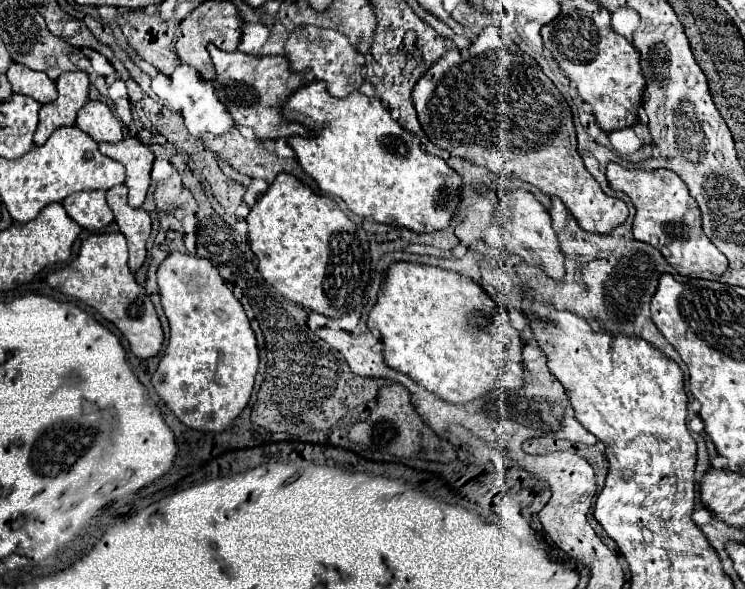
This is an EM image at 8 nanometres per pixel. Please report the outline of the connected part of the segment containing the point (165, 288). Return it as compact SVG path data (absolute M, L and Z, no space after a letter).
M171 253L157 269L157 285L171 335L153 387L187 427L223 431L245 409L253 391L259 351L249 319L217 269L203 257Z

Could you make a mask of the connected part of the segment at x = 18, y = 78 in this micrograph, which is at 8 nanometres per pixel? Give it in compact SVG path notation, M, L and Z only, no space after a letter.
M11 63L9 71L7 71L7 79L9 79L15 93L33 97L39 103L51 103L57 97L55 81L51 81L45 73L33 71L25 65Z

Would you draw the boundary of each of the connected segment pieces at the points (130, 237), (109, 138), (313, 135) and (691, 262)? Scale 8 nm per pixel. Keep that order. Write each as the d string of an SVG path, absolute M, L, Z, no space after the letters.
M115 185L107 191L107 203L115 215L129 247L129 269L137 271L145 261L145 241L151 233L151 217L145 209L127 205L127 185Z
M89 101L89 103L85 103L79 109L79 113L77 113L75 125L81 131L85 131L87 135L91 135L97 143L101 143L101 141L117 143L117 141L123 139L123 131L121 131L119 119L101 101Z
M313 81L299 87L283 103L283 117L309 129L307 137L293 135L287 139L301 169L315 179L321 191L341 197L355 215L373 219L377 223L407 227L417 233L431 233L435 229L449 227L461 201L461 177L441 157L421 151L413 141L413 135L391 119L389 111L379 99L367 97L361 91L355 91L343 99L335 99L327 93L323 81Z
M609 163L607 181L611 189L627 193L637 209L637 215L633 219L635 239L649 243L657 251L661 251L661 255L677 273L693 275L711 271L723 275L727 271L727 257L703 233L699 205L689 195L687 185L677 173L669 169L625 169L617 163Z

